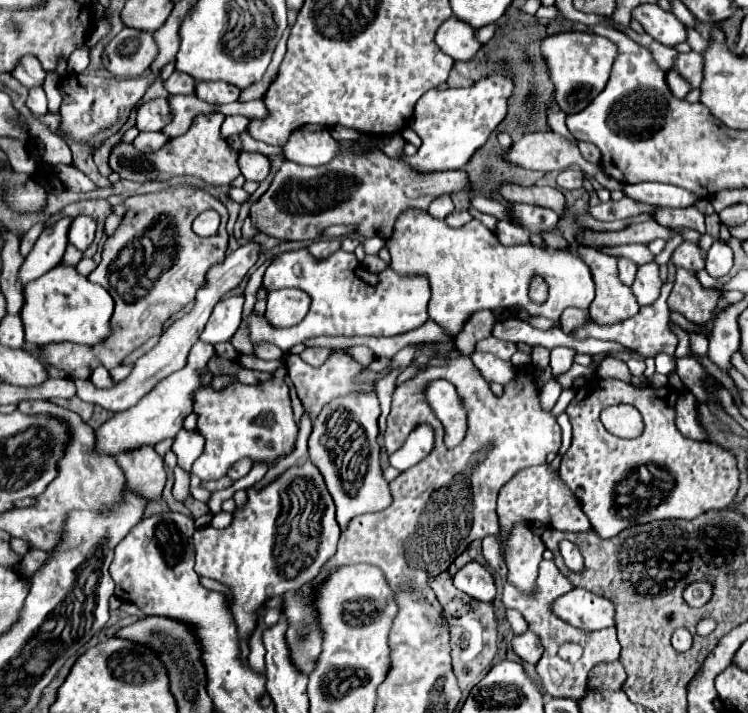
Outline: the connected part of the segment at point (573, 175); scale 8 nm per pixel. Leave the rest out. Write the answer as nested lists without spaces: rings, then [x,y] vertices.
[[[568,168],[557,177],[557,184],[562,189],[573,190],[583,187],[585,174],[579,169]]]

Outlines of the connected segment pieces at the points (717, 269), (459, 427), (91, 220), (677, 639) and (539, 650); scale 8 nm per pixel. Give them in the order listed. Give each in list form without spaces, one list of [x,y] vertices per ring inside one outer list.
[[[716,241],[710,251],[708,251],[708,257],[706,257],[706,271],[712,275],[712,277],[724,277],[728,275],[728,271],[732,269],[732,249],[722,243],[722,241]]]
[[[432,381],[426,387],[426,395],[430,401],[430,407],[434,409],[436,417],[442,421],[446,429],[446,447],[456,447],[468,429],[466,423],[466,407],[456,391],[454,385],[448,381]]]
[[[78,215],[70,227],[70,233],[68,233],[68,239],[72,245],[76,245],[80,251],[84,251],[92,241],[94,241],[94,235],[96,235],[96,217],[90,217],[90,215]]]
[[[679,628],[673,633],[671,643],[676,651],[686,652],[693,644],[692,634],[686,628]]]
[[[526,631],[522,635],[516,635],[514,641],[512,641],[512,645],[514,645],[516,655],[522,661],[526,661],[526,663],[538,663],[540,657],[542,657],[542,653],[544,653],[544,647],[540,643],[540,637],[536,633],[532,633],[532,631]]]

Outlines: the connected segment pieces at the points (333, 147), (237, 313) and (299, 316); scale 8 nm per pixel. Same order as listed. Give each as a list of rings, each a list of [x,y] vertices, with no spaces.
[[[304,125],[284,145],[284,157],[300,165],[326,165],[338,155],[340,143],[318,125]]]
[[[240,295],[220,301],[214,307],[214,313],[210,315],[210,321],[208,321],[206,329],[202,331],[200,339],[206,343],[212,343],[212,345],[220,343],[220,341],[230,341],[242,321],[242,303],[244,303],[244,299]]]
[[[278,289],[268,295],[266,319],[276,329],[286,329],[298,325],[310,309],[310,297],[298,289]]]

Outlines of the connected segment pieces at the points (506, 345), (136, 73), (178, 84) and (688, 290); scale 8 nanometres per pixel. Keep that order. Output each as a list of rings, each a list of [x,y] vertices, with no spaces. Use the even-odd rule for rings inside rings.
[[[492,335],[486,339],[478,342],[475,351],[490,352],[505,361],[510,361],[512,355],[517,351],[515,343],[498,339]]]
[[[122,29],[104,49],[104,65],[116,77],[140,77],[158,55],[154,35],[140,29]]]
[[[174,71],[172,77],[164,81],[164,87],[168,89],[170,95],[190,95],[196,89],[196,79],[182,71]]]
[[[678,269],[674,289],[668,297],[668,307],[696,325],[706,325],[714,317],[718,299],[718,289],[704,289],[690,271]]]

